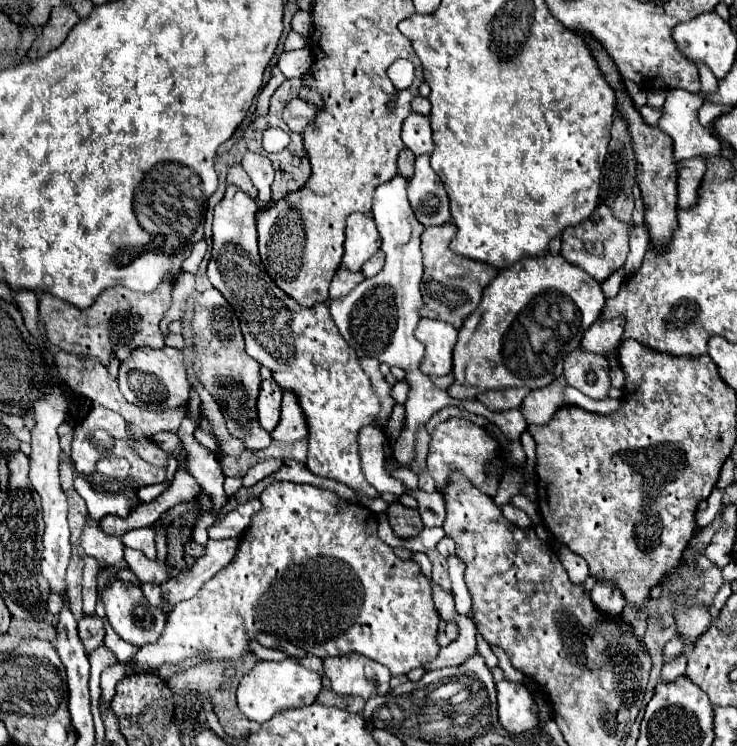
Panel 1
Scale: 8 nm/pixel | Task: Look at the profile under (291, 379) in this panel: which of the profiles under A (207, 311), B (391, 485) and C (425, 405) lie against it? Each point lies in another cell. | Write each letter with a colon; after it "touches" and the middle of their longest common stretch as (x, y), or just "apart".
A: touches (239, 325)
B: touches (361, 460)
C: touches (340, 332)

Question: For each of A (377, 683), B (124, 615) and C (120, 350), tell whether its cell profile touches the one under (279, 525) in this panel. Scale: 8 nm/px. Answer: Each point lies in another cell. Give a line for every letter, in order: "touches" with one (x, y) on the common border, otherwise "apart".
A: touches (364, 656)
B: touches (159, 636)
C: apart

